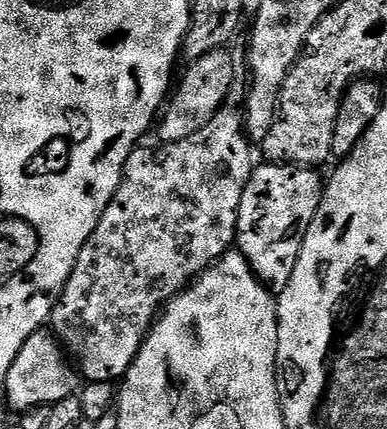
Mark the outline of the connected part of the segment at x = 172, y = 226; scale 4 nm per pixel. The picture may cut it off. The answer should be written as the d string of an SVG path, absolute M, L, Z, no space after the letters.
M232 51L231 61L233 62L235 80L231 84L231 89L221 106L221 110L217 110L217 114L208 124L201 130L197 130L197 134L193 134L181 142L160 143L159 148L140 146L133 150L133 154L129 154L127 164L123 167L121 186L117 186L109 206L101 214L101 218L97 222L97 230L93 230L93 234L89 234L89 242L85 242L85 246L81 246L81 254L73 266L73 274L69 278L65 290L59 295L55 309L51 311L50 327L58 336L59 343L63 345L68 357L77 365L84 381L105 382L106 384L122 381L123 377L127 375L129 366L137 358L141 346L147 341L147 335L151 332L151 325L155 323L164 305L174 300L180 292L187 291L198 280L201 273L210 268L211 265L216 264L225 253L232 251L233 245L236 243L235 231L237 230L237 214L241 210L241 194L245 194L245 186L251 175L255 173L257 152L256 149L255 152L251 149L253 141L245 131L245 105L249 87L248 53L246 51Z

